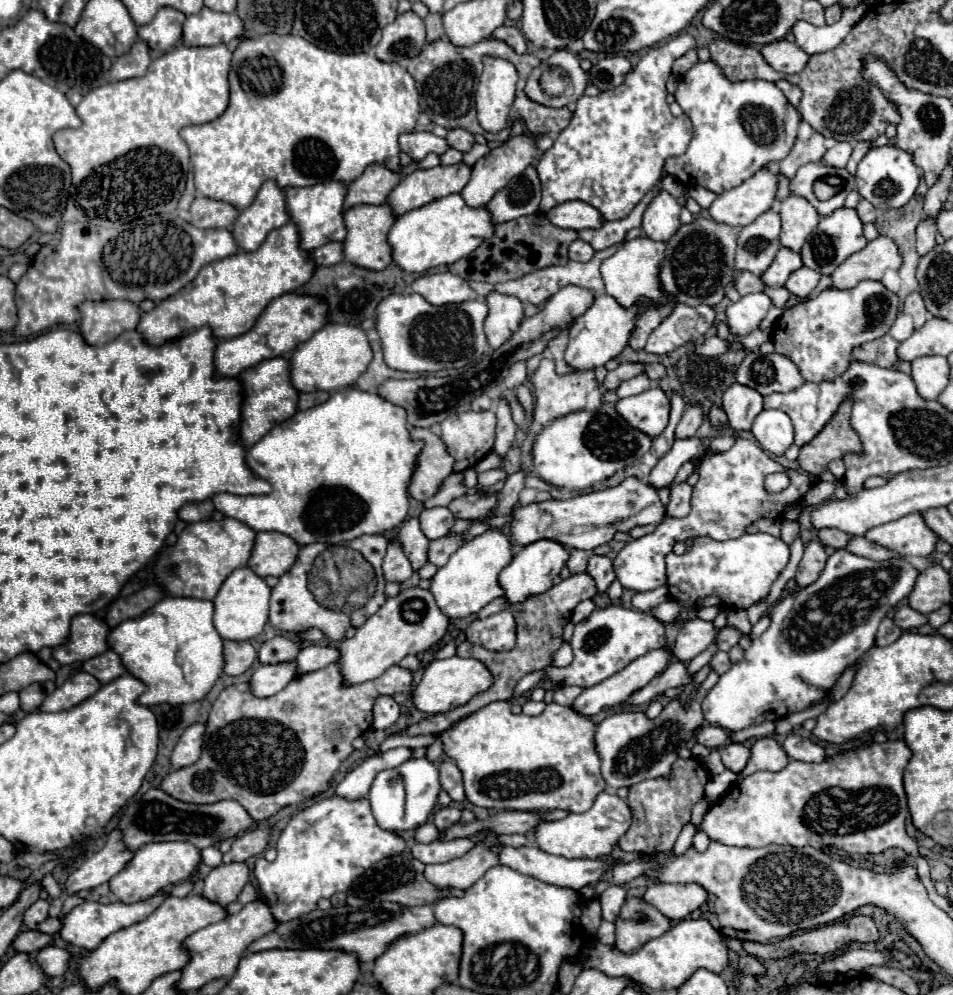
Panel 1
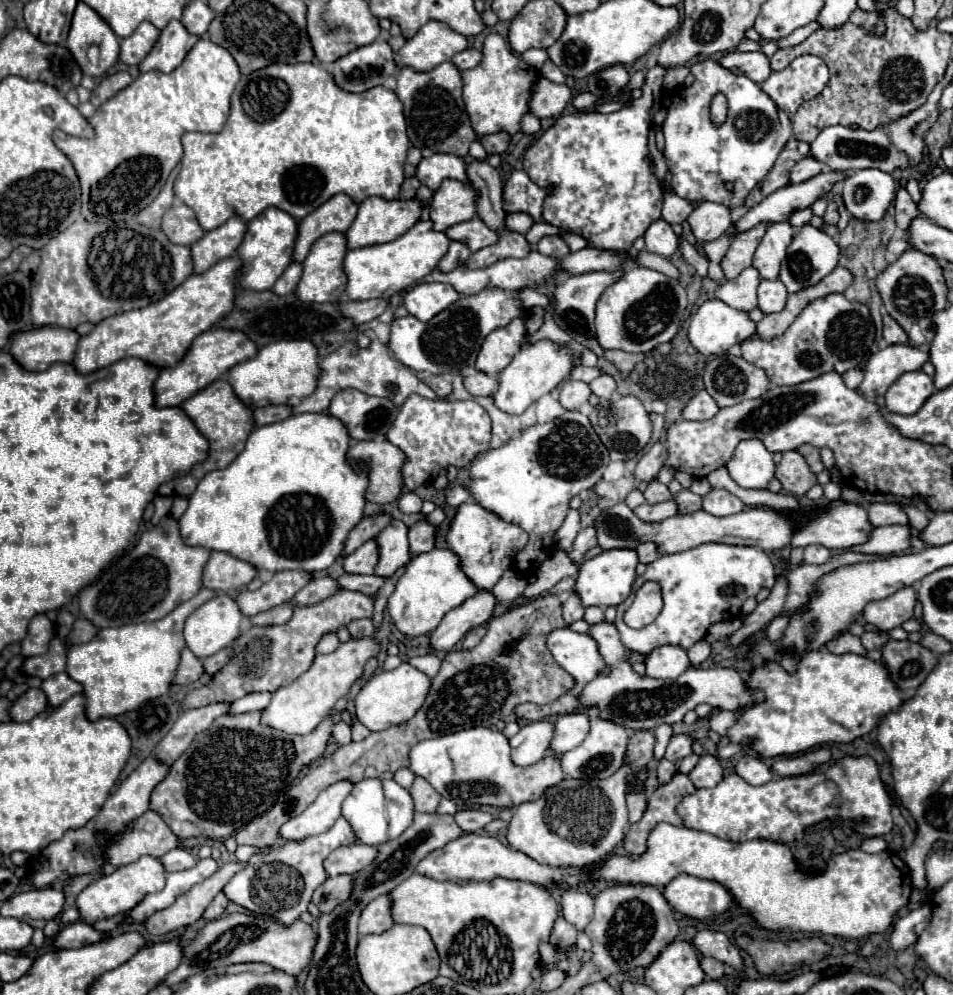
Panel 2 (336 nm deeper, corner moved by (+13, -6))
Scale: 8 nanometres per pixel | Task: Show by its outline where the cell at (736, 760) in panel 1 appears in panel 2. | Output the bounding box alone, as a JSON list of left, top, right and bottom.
[689,756,723,788]

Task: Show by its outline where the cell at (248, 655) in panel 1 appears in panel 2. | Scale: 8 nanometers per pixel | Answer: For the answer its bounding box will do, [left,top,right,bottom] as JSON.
[173,648,203,684]

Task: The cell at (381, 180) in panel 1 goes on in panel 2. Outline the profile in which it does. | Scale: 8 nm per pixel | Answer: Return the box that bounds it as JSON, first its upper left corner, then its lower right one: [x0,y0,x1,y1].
[293,194,357,262]

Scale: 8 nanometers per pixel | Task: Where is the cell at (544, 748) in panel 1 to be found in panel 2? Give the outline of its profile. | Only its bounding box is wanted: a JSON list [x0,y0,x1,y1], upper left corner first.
[409,726,565,808]

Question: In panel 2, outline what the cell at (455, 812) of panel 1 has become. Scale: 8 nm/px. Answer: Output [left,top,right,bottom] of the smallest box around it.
[455,810,493,832]

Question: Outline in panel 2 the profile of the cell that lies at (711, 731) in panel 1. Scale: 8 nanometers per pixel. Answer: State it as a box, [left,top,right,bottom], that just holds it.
[665,734,693,762]

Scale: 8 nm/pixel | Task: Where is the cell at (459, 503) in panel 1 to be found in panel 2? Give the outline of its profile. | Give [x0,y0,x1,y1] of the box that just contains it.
[409,520,435,554]

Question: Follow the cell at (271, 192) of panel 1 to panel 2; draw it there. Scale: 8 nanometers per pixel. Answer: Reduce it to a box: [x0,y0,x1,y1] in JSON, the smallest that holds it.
[191,216,247,274]

